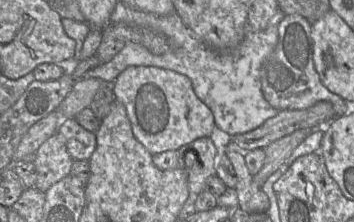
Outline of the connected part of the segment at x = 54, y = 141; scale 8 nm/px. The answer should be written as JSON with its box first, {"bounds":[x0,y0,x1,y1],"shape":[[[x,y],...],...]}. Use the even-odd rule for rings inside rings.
{"bounds":[33,132,73,193],"shape":[[[56,132],[33,155],[37,173],[34,187],[46,193],[52,185],[70,174],[73,162],[64,137]]]}

